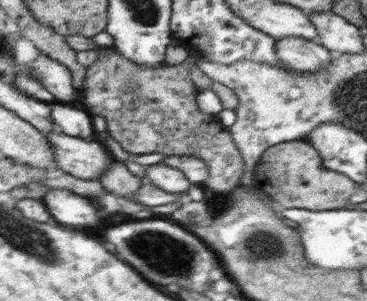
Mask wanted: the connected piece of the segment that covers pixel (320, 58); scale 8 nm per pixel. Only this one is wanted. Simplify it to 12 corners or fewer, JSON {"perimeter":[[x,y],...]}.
{"perimeter":[[302,37],[274,41],[278,60],[296,72],[317,73],[331,51]]}

